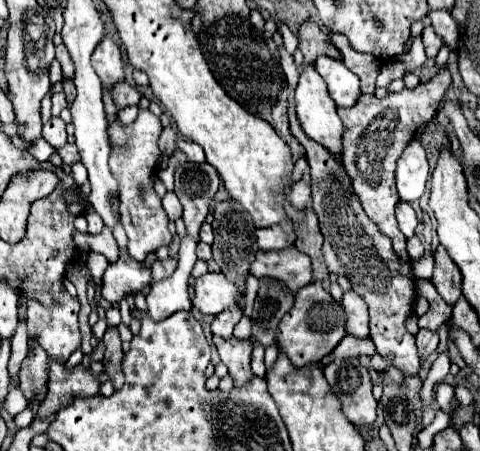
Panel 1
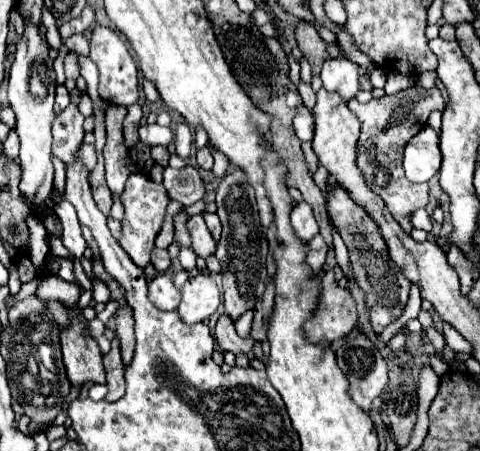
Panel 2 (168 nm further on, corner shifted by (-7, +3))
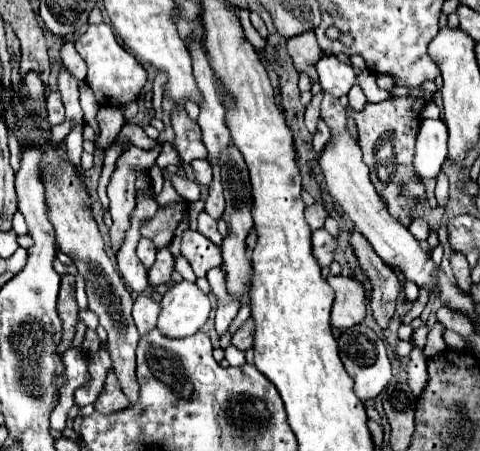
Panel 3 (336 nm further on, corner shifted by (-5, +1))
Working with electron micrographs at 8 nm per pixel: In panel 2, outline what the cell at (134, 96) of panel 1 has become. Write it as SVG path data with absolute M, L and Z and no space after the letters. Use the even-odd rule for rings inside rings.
M130 105L128 115L124 119L124 145L132 149L138 143L138 123L142 119L142 109L140 105Z

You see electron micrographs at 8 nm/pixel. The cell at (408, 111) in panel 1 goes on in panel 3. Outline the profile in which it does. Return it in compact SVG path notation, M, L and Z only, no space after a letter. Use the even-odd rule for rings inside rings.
M390 97L380 103L368 103L362 111L346 107L346 113L354 119L358 127L358 143L364 153L364 163L370 169L372 185L378 195L386 201L388 211L402 225L412 223L412 207L414 203L422 203L426 199L426 189L422 179L416 177L412 167L414 141L420 127L420 113L426 105L422 97Z

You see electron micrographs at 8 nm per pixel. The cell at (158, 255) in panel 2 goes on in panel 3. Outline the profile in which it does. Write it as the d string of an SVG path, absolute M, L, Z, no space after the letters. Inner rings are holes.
M140 239L136 251L138 251L138 257L144 263L144 267L150 269L154 265L154 261L156 261L156 247L154 247L154 243L150 243L150 239Z

